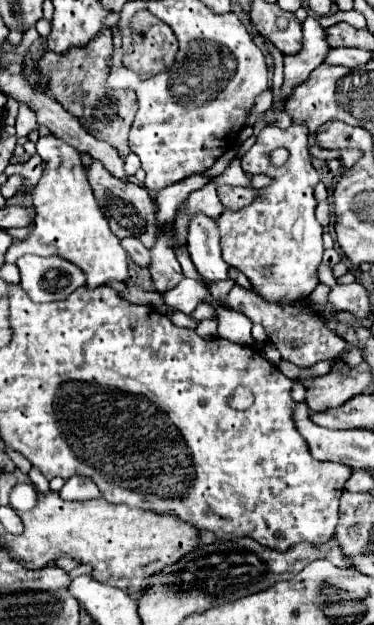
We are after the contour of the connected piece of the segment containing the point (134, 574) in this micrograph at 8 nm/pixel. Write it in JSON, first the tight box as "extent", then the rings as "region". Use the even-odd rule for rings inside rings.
{"extent":[18,492,198,598],"region":[[[48,492],[38,496],[38,502],[32,510],[18,512],[18,516],[24,524],[24,532],[20,534],[20,562],[34,562],[34,568],[40,568],[62,556],[78,558],[82,564],[90,564],[94,568],[94,576],[98,582],[120,588],[132,598],[138,596],[142,580],[146,576],[160,572],[166,564],[178,562],[184,554],[198,546],[198,530],[190,524],[180,522],[170,514],[154,514],[140,508],[128,508],[124,504],[110,504],[104,498],[86,502],[66,502],[56,492]]]}

